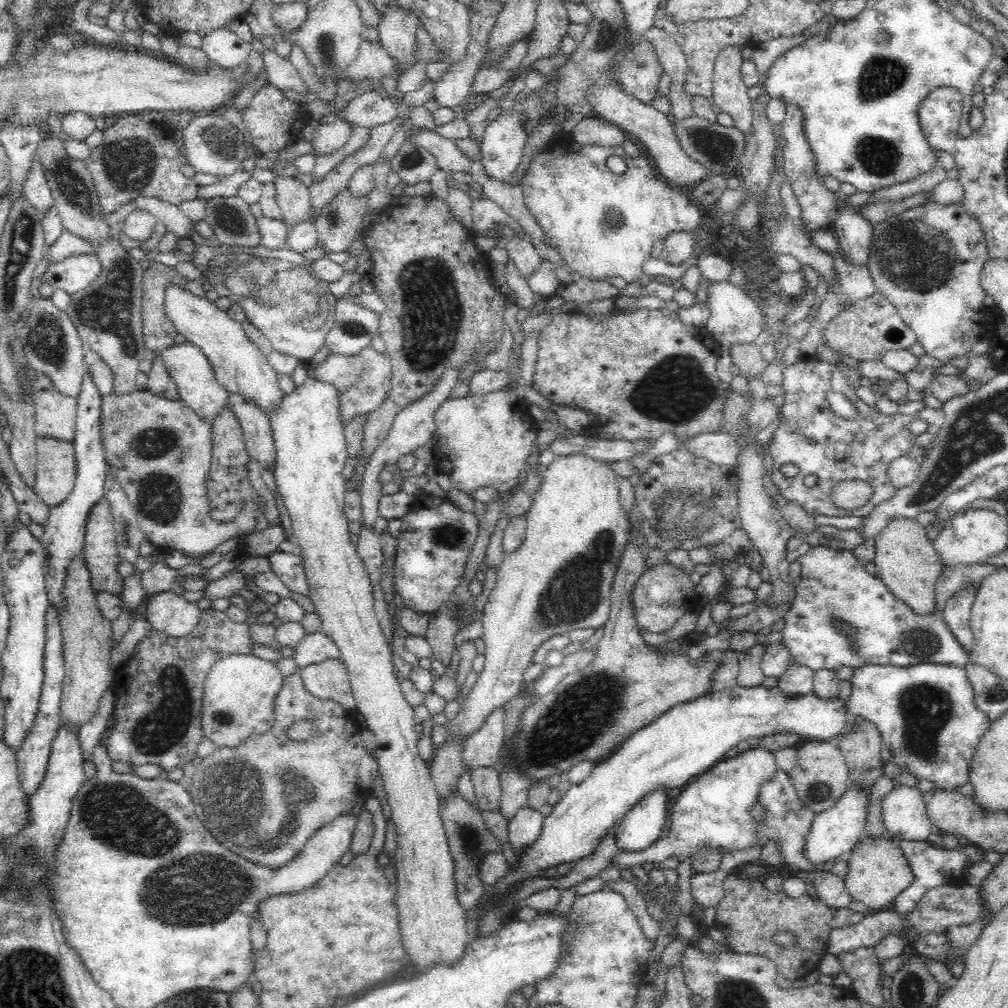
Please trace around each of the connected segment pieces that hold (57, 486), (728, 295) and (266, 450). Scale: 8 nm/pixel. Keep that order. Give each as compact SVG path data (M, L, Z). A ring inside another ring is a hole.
M37 437L37 469L33 489L55 507L71 494L76 478L76 454L71 442Z
M706 280L706 304L712 310L706 330L713 336L718 349L730 348L734 342L755 342L765 320L758 299L728 281Z
M239 392L229 393L228 405L240 423L249 457L258 460L263 467L273 469L276 452L267 412Z

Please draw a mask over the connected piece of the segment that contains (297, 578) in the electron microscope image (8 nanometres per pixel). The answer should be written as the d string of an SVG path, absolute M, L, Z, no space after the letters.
M279 549L266 556L270 570L274 571L282 582L291 590L311 598L309 584L305 573L304 559Z

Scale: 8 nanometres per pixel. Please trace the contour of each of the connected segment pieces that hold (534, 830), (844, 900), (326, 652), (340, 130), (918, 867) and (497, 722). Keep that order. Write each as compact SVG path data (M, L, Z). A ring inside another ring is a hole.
M528 807L516 811L509 820L508 838L515 848L529 847L536 842L543 829L544 816Z
M818 868L809 875L810 882L815 886L817 898L830 908L848 908L852 897L845 887L845 879L831 873L831 871L819 872Z
M322 630L304 635L294 650L296 654L293 660L300 669L326 660L342 660L338 645Z
M336 119L329 124L316 124L309 141L314 147L313 155L317 157L336 153L347 144L350 135L350 125L344 121Z
M900 840L898 842L900 851L904 853L910 869L912 869L913 881L908 888L905 888L899 895L896 895L890 908L906 916L916 908L917 902L924 896L928 890L939 887L940 885L959 886L964 885L964 866L968 862L980 862L984 860L984 851L982 847L972 844L971 846L961 846L959 849L945 849L943 846L937 846L931 842L917 842L911 840Z
M504 707L490 712L485 724L464 741L462 762L467 768L495 766L506 742L506 718Z

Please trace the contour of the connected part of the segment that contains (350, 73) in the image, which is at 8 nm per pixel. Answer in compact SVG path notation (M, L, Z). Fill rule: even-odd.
M361 39L356 60L340 75L340 78L364 80L370 78L374 86L380 85L380 78L386 74L396 74L394 59L388 55L380 43L368 42Z

